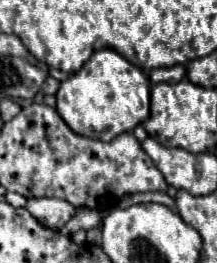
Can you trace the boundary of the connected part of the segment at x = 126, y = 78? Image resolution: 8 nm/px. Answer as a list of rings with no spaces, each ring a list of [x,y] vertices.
[[[105,48],[93,52],[79,72],[61,82],[55,108],[75,134],[111,142],[121,132],[129,132],[149,118],[149,88],[151,82],[141,68],[129,64],[119,52]]]

